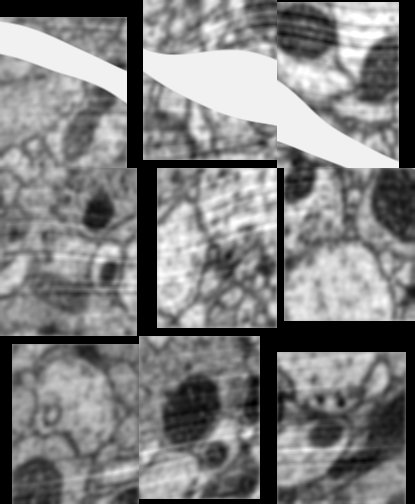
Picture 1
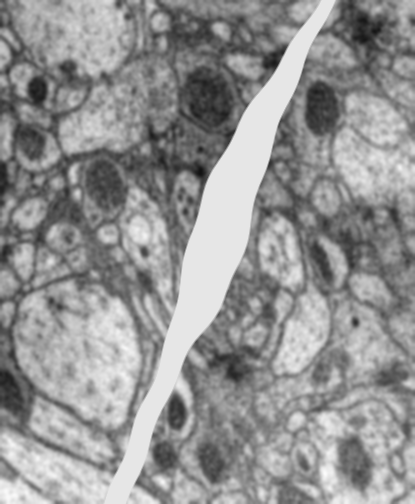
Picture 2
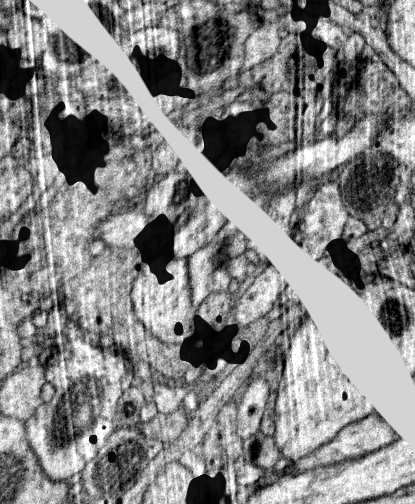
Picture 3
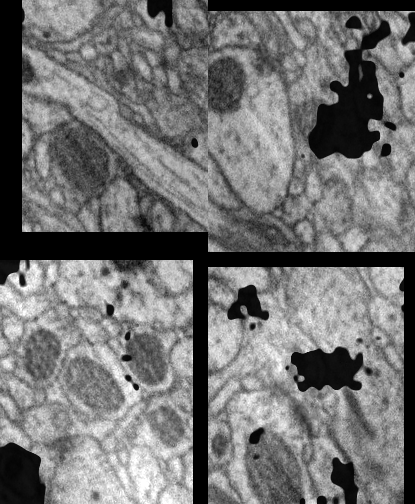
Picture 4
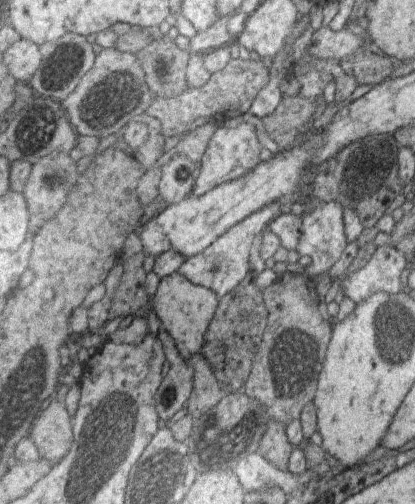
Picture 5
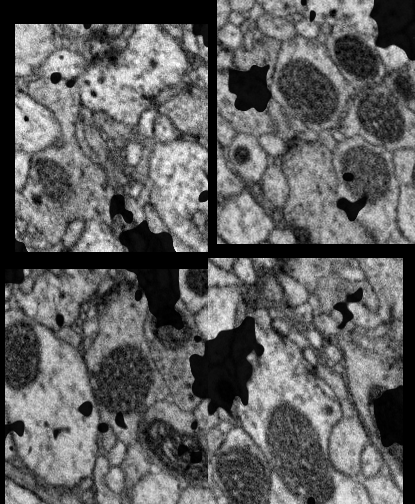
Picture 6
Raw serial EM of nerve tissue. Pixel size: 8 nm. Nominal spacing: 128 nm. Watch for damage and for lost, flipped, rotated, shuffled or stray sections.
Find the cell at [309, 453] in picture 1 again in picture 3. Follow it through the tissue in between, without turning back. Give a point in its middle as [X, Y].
[372, 433]

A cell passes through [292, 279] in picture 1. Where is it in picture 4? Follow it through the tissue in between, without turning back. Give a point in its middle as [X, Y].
[241, 114]

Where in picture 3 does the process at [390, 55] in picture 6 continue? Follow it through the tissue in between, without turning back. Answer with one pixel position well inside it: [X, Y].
[27, 40]

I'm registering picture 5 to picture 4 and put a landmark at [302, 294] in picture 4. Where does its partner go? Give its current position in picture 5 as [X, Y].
[96, 251]

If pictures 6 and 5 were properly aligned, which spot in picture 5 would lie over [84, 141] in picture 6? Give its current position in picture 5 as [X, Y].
[345, 118]

